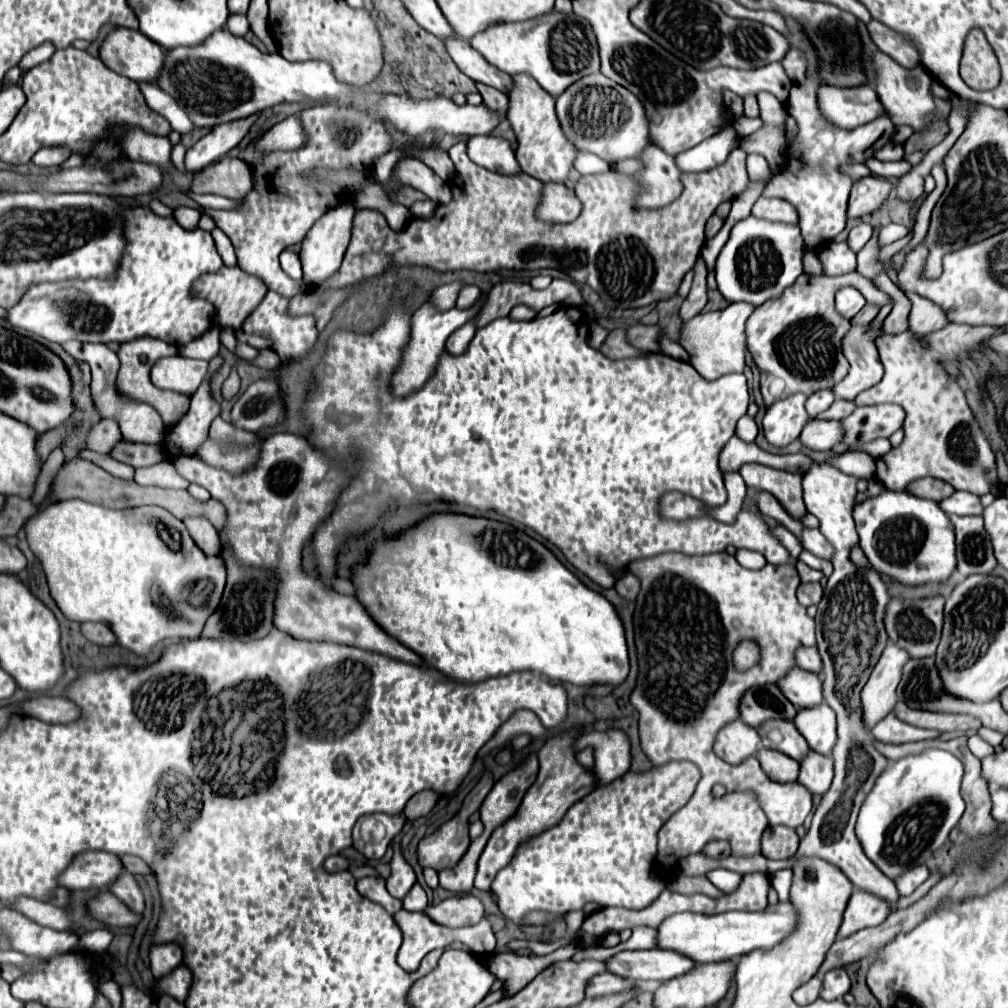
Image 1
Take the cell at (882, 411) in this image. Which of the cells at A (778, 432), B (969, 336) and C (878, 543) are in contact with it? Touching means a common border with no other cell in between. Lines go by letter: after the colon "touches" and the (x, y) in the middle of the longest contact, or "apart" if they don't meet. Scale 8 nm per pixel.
A: apart
B: touches (887, 402)
C: apart

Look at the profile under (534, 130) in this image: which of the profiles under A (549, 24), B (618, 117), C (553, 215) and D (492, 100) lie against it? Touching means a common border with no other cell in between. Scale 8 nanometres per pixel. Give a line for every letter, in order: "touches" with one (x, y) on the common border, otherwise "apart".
A: touches (537, 83)
B: touches (562, 129)
C: touches (555, 183)
D: touches (508, 106)

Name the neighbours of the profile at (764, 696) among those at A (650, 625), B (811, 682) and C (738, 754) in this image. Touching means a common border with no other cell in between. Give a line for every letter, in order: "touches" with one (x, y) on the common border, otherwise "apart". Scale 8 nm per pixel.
A: touches (748, 690)
B: touches (787, 697)
C: touches (748, 724)

